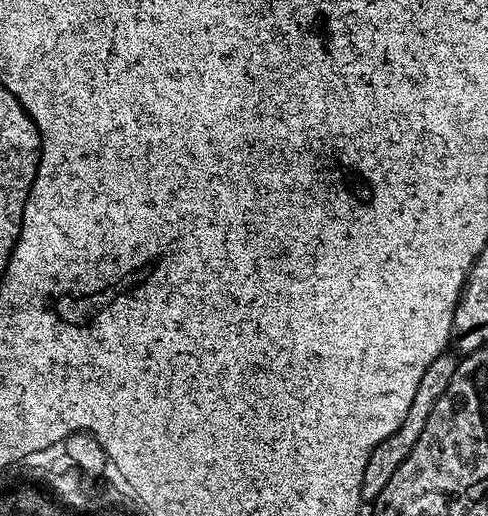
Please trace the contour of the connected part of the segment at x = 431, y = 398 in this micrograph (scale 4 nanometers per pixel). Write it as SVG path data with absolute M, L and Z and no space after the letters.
M446 353L435 357L435 361L431 361L431 365L427 365L427 373L423 373L423 378L419 381L419 390L415 392L415 401L411 401L411 409L407 409L407 417L403 417L403 425L399 425L399 429L395 429L395 433L391 433L391 437L387 437L387 441L379 441L379 445L375 445L375 449L367 461L367 469L363 469L362 500L377 499L379 493L383 493L383 485L387 485L387 481L391 481L395 469L399 469L399 465L403 465L403 461L407 461L411 449L415 449L415 441L419 441L419 433L423 433L423 425L427 425L427 417L431 417L431 409L435 409L435 401L439 401L439 397L443 397L447 385L451 385L451 381L455 377L459 359L456 354L453 354L454 356L452 354Z

